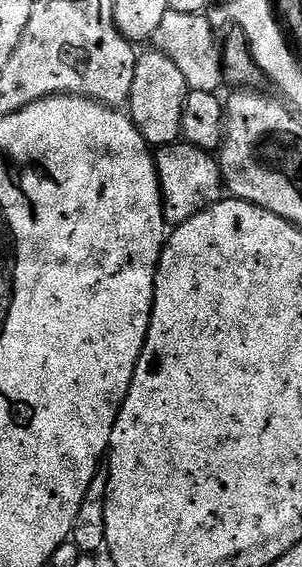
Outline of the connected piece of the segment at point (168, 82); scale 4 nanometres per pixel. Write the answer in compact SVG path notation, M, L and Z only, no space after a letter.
M157 51L141 52L137 56L134 87L130 87L126 109L138 131L148 140L149 146L175 145L181 140L182 113L189 92L186 76L182 75L174 60Z

